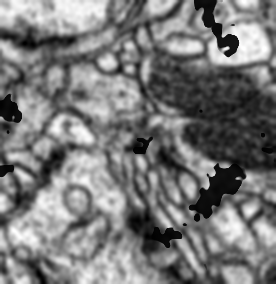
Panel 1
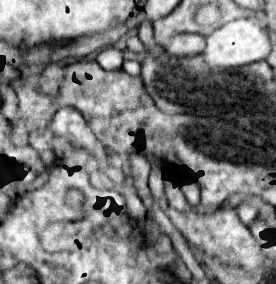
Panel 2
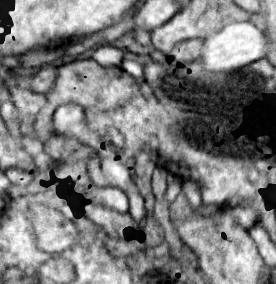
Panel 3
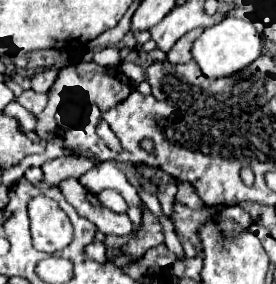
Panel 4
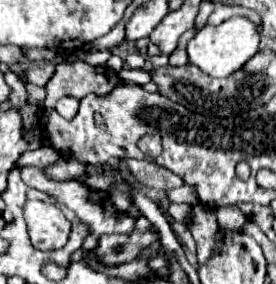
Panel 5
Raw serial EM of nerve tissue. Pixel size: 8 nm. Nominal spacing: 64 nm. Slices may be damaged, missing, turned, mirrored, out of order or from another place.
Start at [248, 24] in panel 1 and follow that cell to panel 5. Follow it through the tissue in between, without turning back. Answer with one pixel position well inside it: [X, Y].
[222, 51]

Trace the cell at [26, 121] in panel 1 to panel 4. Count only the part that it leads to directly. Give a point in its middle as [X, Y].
[35, 102]

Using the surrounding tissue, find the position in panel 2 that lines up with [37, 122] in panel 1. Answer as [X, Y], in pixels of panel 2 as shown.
[40, 118]

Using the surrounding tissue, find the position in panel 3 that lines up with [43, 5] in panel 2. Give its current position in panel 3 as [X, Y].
[36, 7]

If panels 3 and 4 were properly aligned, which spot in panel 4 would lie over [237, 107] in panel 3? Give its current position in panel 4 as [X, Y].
[237, 111]

